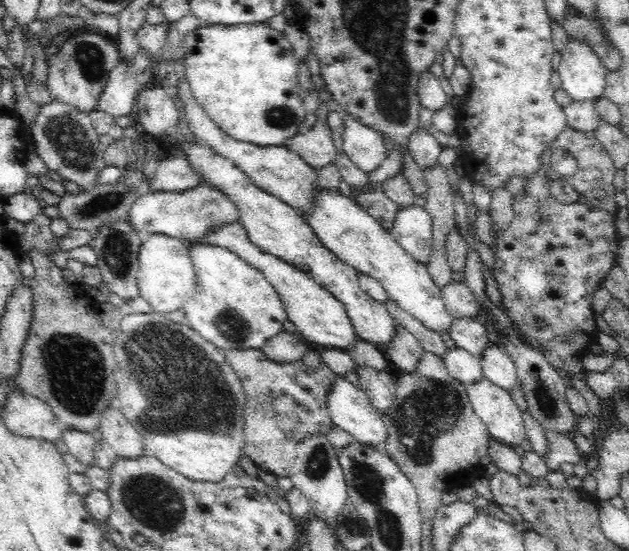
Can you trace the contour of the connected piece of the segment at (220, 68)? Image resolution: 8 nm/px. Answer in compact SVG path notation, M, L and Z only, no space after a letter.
M252 23L247 25L211 25L200 26L193 31L190 31L183 37L184 71L186 80L190 85L190 91L197 102L203 106L207 115L215 122L215 125L221 128L221 131L227 133L231 138L240 142L249 142L258 146L282 146L285 139L293 137L302 130L305 116L308 114L304 108L304 97L302 96L299 83L298 64L293 54L293 46L284 36L284 32L277 31L269 27L267 23Z

